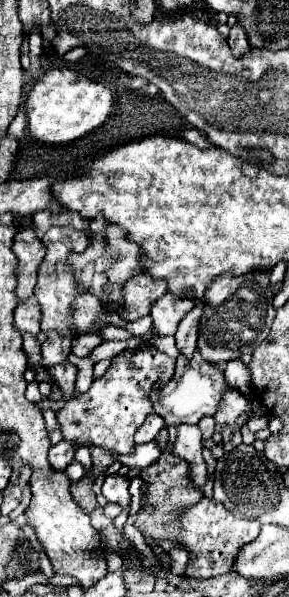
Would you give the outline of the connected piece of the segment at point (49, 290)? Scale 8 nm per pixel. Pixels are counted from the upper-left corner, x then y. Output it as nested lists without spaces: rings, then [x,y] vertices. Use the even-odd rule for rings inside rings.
[[[63,226],[63,228],[49,228],[43,236],[41,236],[45,248],[47,248],[47,254],[45,254],[45,260],[43,264],[39,266],[39,280],[37,280],[37,286],[35,286],[35,296],[41,304],[41,330],[47,332],[47,330],[57,330],[61,334],[71,334],[73,332],[73,318],[71,318],[71,304],[73,300],[83,294],[79,290],[79,286],[73,282],[73,274],[63,270],[65,262],[67,262],[67,256],[71,250],[75,252],[83,252],[89,244],[87,236],[79,230],[75,230],[73,226]]]

